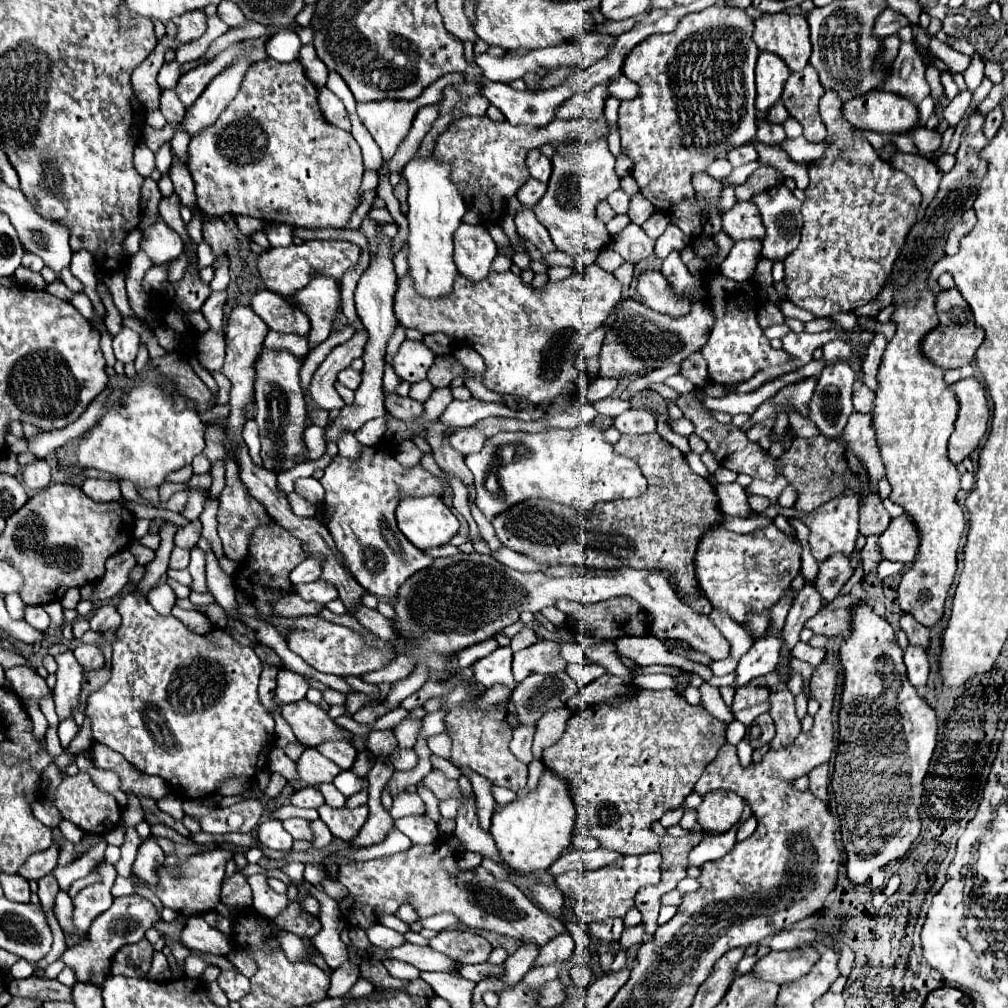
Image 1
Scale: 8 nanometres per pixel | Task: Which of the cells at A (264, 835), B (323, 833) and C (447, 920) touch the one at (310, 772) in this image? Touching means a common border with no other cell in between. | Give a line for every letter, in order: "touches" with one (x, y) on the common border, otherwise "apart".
A: apart
B: apart
C: apart

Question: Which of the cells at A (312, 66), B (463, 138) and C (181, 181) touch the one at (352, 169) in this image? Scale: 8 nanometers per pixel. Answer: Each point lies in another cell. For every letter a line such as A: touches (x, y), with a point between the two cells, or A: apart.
A: touches (306, 74)
B: apart
C: touches (193, 184)

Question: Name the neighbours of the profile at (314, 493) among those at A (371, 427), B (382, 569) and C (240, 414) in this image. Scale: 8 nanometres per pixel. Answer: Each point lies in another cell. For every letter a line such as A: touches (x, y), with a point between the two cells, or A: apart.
A: apart
B: touches (324, 491)
C: apart

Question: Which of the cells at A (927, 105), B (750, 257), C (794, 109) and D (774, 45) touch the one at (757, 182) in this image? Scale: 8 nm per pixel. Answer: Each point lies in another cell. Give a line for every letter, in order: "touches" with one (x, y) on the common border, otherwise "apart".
A: apart
B: apart
C: apart
D: apart

